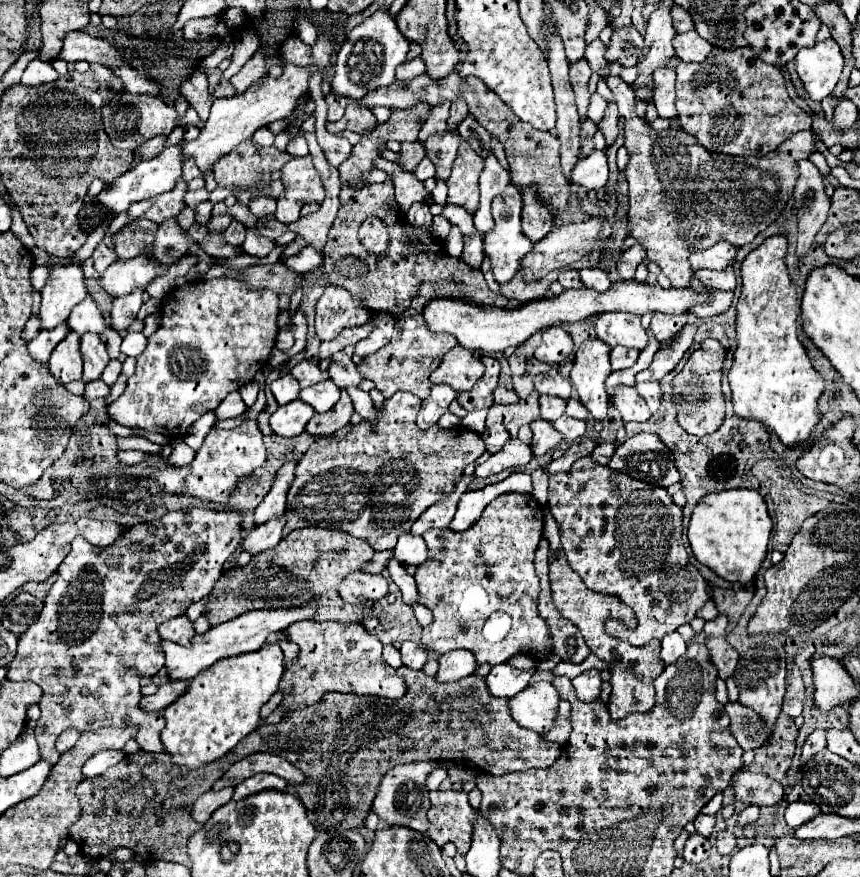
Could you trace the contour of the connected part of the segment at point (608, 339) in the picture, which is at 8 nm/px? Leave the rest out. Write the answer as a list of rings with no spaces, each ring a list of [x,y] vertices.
[[[610,312],[600,314],[594,322],[596,336],[606,342],[608,346],[628,346],[642,350],[648,344],[648,334],[640,324],[640,318],[636,314],[622,314],[622,312]]]

